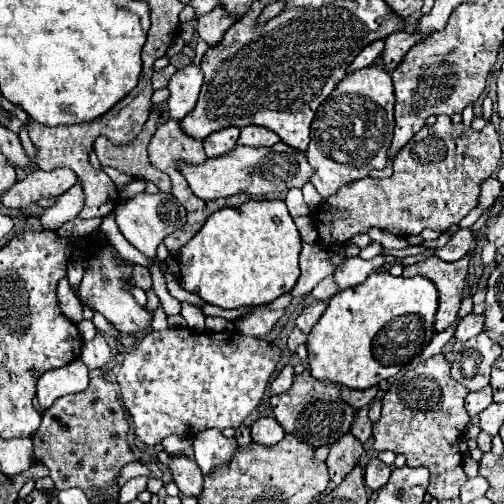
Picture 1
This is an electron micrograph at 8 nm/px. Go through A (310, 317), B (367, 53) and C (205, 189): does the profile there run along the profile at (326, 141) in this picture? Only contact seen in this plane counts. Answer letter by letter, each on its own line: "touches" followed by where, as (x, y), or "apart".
A: apart
B: touches (363, 67)
C: touches (310, 165)

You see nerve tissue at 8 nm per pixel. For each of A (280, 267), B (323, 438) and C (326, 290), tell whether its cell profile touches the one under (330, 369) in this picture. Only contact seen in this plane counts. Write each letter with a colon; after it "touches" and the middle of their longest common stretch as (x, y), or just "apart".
A: apart
B: touches (321, 379)
C: touches (333, 295)

